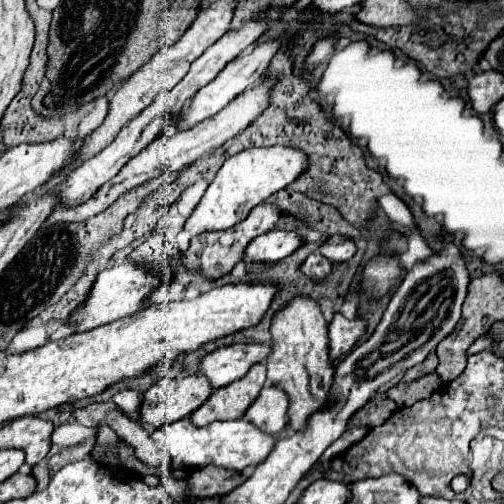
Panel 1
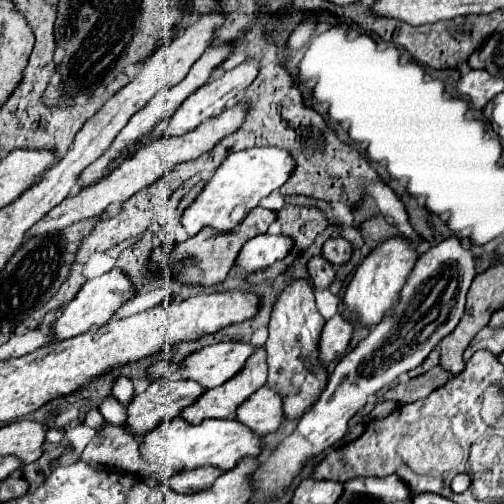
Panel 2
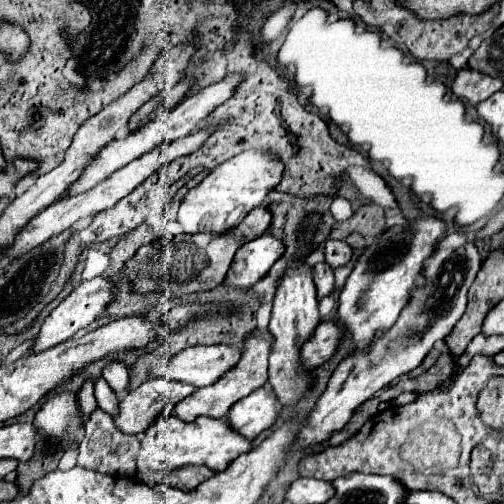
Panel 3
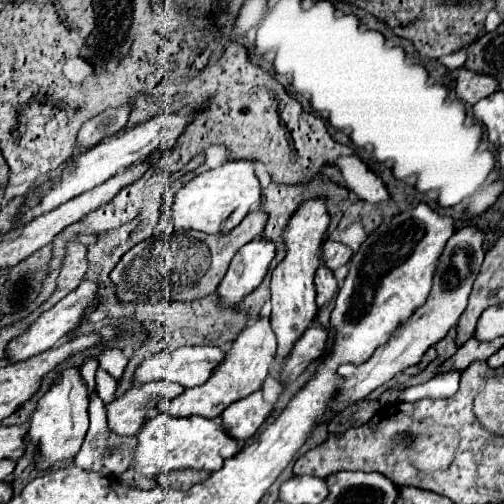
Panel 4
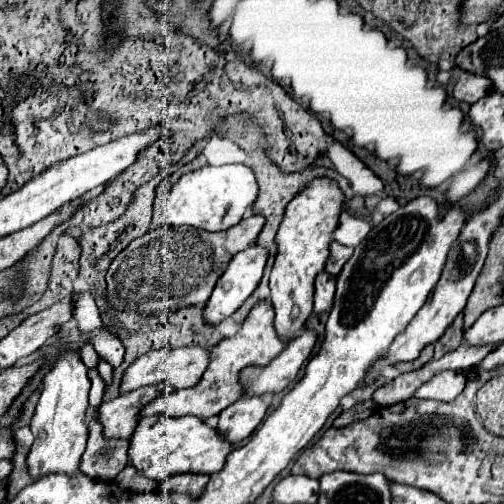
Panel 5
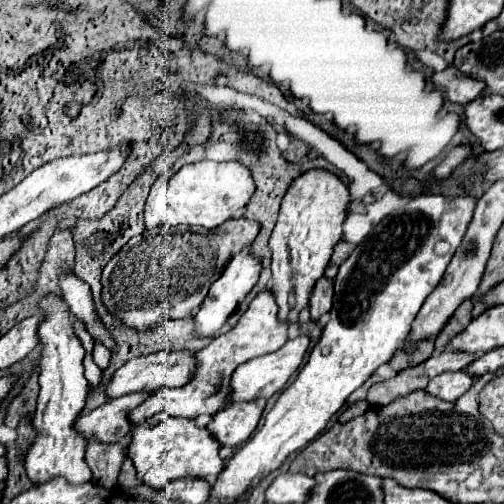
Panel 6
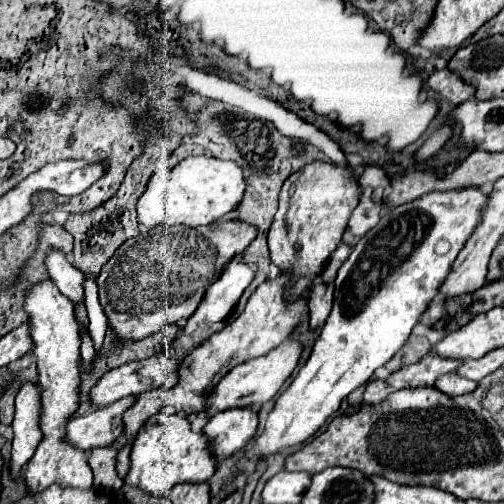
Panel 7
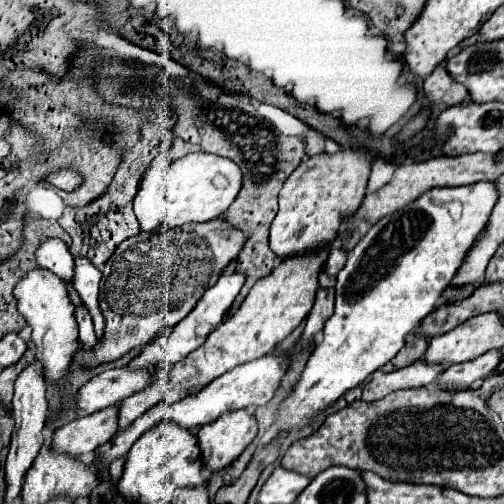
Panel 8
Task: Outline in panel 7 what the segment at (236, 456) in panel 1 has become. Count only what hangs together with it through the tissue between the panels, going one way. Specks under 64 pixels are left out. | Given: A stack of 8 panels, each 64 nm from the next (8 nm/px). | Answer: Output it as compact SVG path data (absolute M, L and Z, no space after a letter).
M156 414L138 430L130 452L126 484L138 486L152 496L168 496L178 482L206 482L216 472L216 454L202 432L192 432L190 420L180 414Z

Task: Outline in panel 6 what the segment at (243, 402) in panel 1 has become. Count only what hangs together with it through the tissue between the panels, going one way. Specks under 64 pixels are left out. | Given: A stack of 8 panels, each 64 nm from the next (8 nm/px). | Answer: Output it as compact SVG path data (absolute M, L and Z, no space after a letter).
M260 292L248 306L248 310L242 314L240 322L222 336L212 338L212 342L196 354L198 358L198 370L194 378L182 386L182 388L164 388L152 392L136 410L130 412L130 422L132 426L144 422L146 418L164 412L168 416L186 416L186 418L198 418L200 414L210 414L214 416L220 408L226 406L226 398L230 392L230 378L232 372L258 356L266 356L270 352L276 352L282 348L288 340L288 326L278 320L278 306L272 296L272 292Z

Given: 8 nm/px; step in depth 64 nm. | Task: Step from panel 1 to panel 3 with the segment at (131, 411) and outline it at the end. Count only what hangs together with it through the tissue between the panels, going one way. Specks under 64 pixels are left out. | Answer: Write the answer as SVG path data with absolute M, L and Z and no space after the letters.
M114 360L104 368L104 380L108 380L110 388L118 394L126 394L128 392L128 384L130 384L130 376L128 370L124 368L122 362Z

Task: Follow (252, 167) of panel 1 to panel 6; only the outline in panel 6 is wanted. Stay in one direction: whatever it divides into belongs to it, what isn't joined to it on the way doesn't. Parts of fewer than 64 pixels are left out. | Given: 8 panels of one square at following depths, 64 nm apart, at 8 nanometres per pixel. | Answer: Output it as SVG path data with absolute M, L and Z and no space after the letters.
M202 160L196 164L188 164L180 168L156 200L154 216L164 224L188 224L188 226L204 226L204 228L218 228L226 220L242 210L248 200L252 198L256 184L248 172L248 168L240 162L212 162Z

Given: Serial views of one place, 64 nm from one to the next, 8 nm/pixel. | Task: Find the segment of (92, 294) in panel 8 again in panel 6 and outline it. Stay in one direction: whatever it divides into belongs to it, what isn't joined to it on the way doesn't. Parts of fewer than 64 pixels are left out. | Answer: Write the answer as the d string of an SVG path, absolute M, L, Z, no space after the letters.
M96 344L94 346L94 354L92 356L94 356L94 362L98 364L98 368L106 370L110 366L110 352L102 344Z

